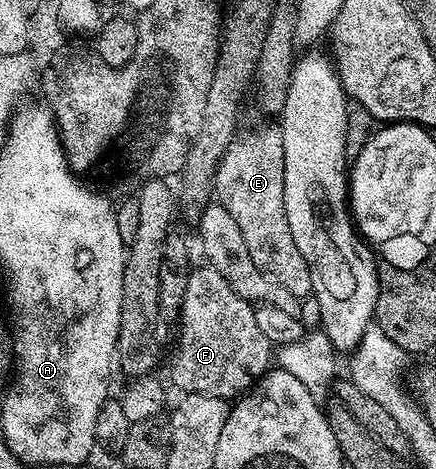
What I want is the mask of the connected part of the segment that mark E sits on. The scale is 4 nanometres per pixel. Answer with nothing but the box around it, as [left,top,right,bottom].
[214,124,311,299]

